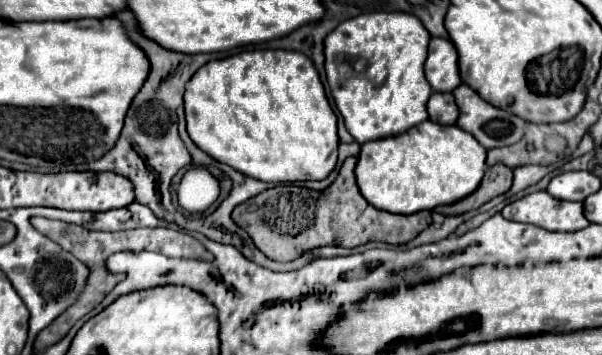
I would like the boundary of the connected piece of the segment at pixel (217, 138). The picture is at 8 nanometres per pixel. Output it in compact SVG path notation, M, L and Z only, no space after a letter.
M245 50L239 54L233 54L223 60L211 60L199 72L187 82L185 88L185 120L187 120L187 132L189 138L211 158L215 158L221 164L227 164L235 168L237 172L257 178L261 182L305 182L305 180L323 180L327 174L335 168L337 164L337 116L333 108L329 106L329 100L325 96L325 88L319 80L319 74L313 66L313 62L303 56L301 52L291 52L291 50Z

